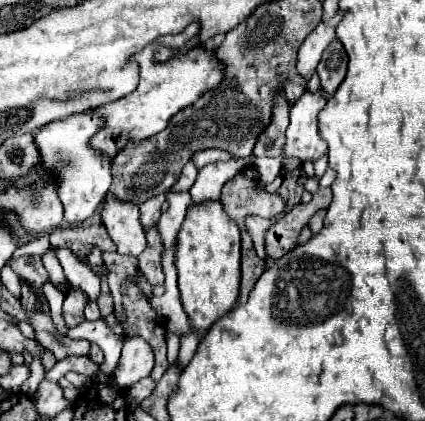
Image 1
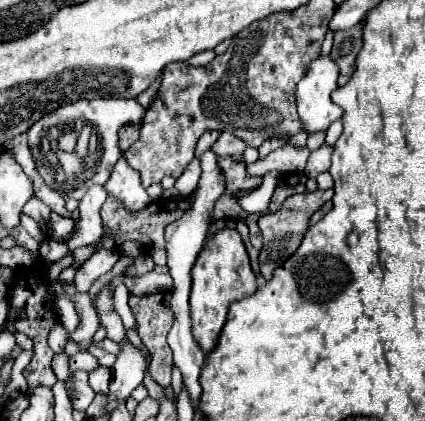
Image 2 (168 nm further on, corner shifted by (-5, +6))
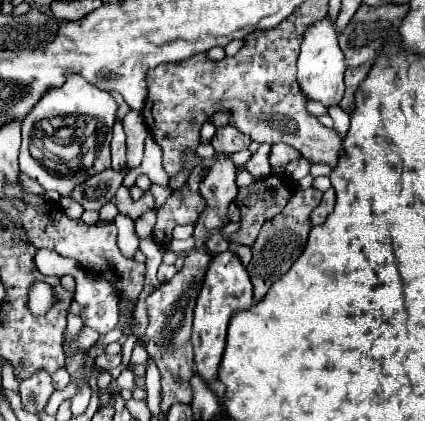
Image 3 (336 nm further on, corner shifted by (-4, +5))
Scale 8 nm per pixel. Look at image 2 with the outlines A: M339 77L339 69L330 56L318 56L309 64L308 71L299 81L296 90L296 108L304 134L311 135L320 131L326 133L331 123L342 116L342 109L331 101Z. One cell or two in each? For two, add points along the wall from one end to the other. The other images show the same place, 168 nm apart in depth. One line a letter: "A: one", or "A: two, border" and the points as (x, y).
A: one

